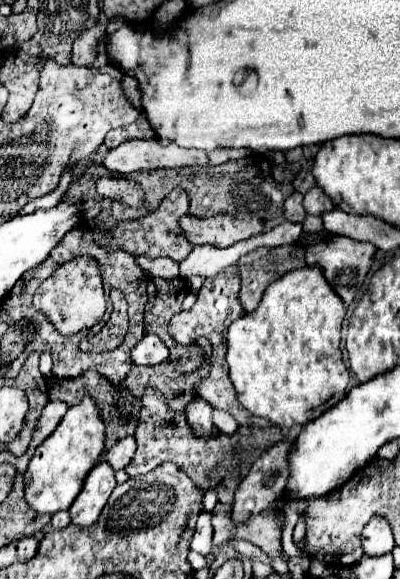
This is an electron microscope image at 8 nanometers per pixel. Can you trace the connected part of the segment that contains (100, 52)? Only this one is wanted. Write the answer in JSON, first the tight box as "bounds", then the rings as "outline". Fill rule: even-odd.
{"bounds":[72,21,110,71],"outline":[[[100,21],[96,27],[84,31],[74,41],[72,63],[78,67],[90,67],[92,71],[100,71],[110,63],[106,51],[106,23]]]}

